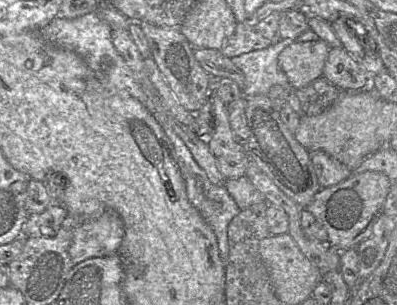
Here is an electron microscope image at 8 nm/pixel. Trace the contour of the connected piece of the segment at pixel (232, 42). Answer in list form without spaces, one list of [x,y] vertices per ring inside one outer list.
[[[244,21],[238,22],[233,34],[223,44],[220,52],[231,59],[244,53],[267,48],[277,40],[279,39],[264,37],[256,25],[249,25]]]

